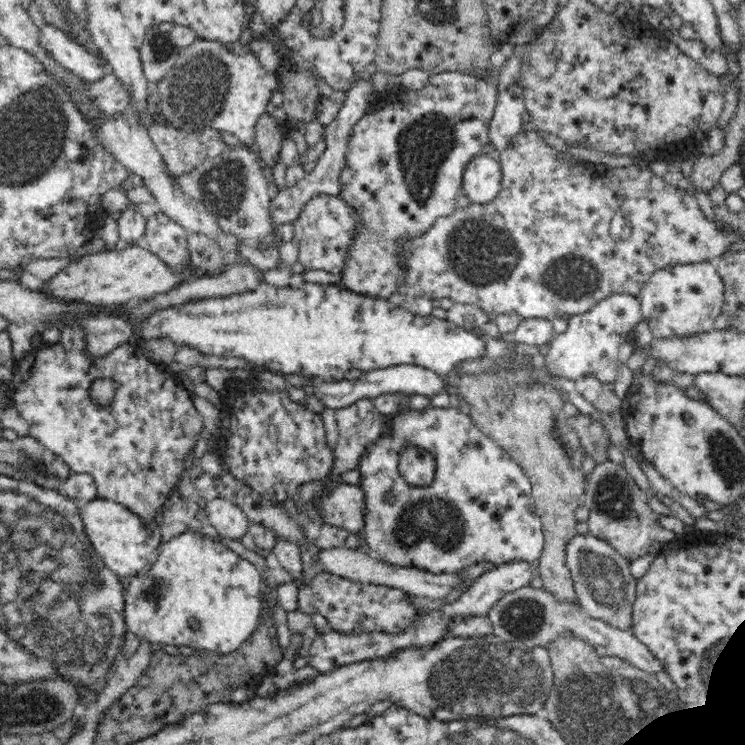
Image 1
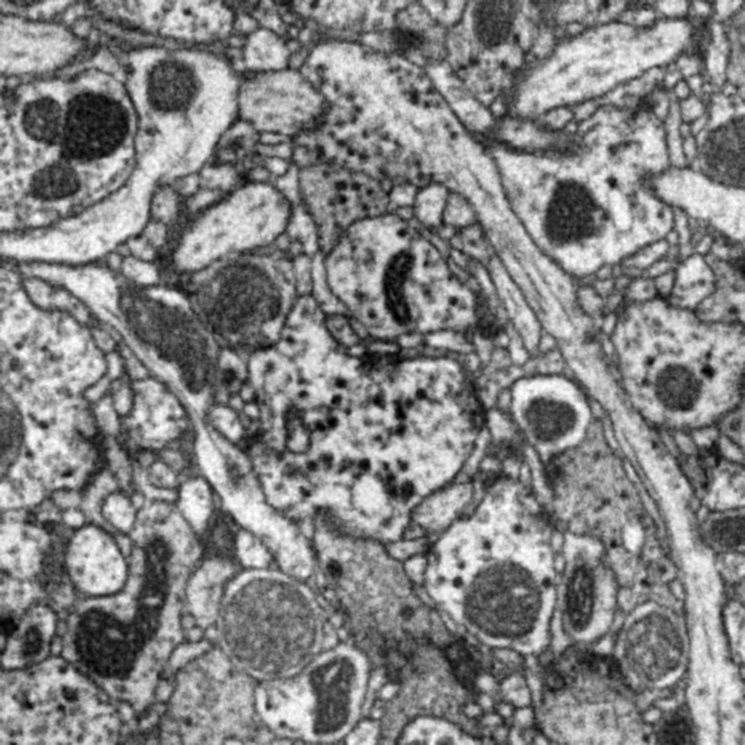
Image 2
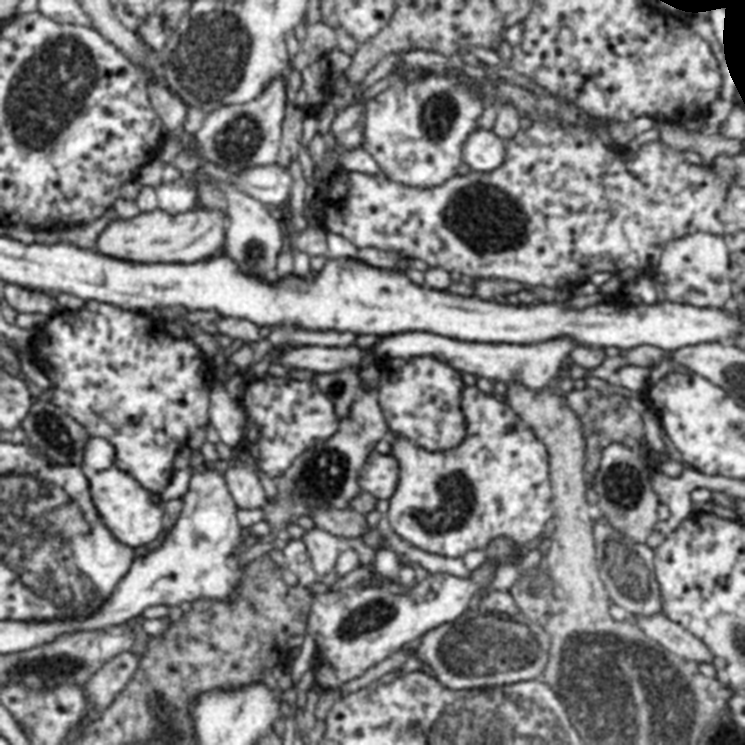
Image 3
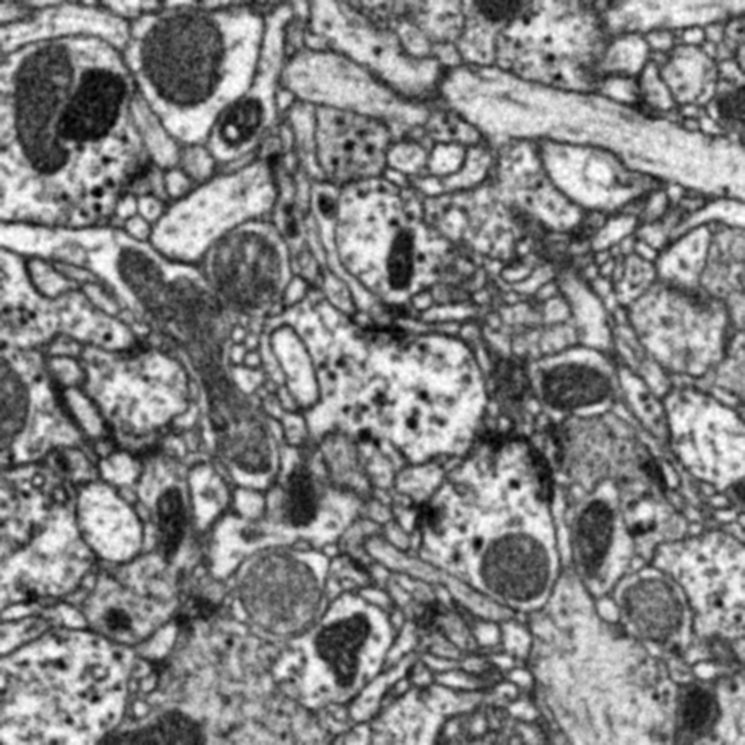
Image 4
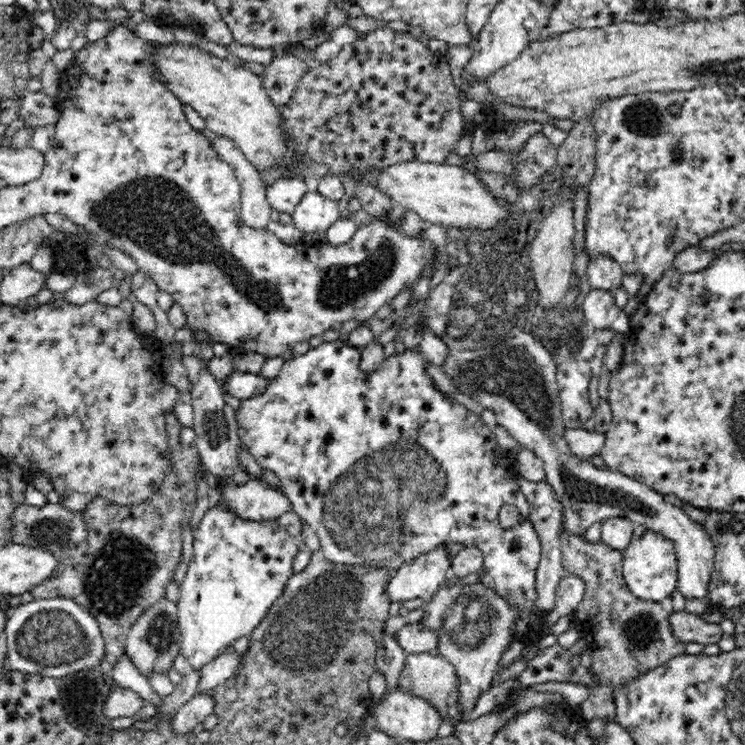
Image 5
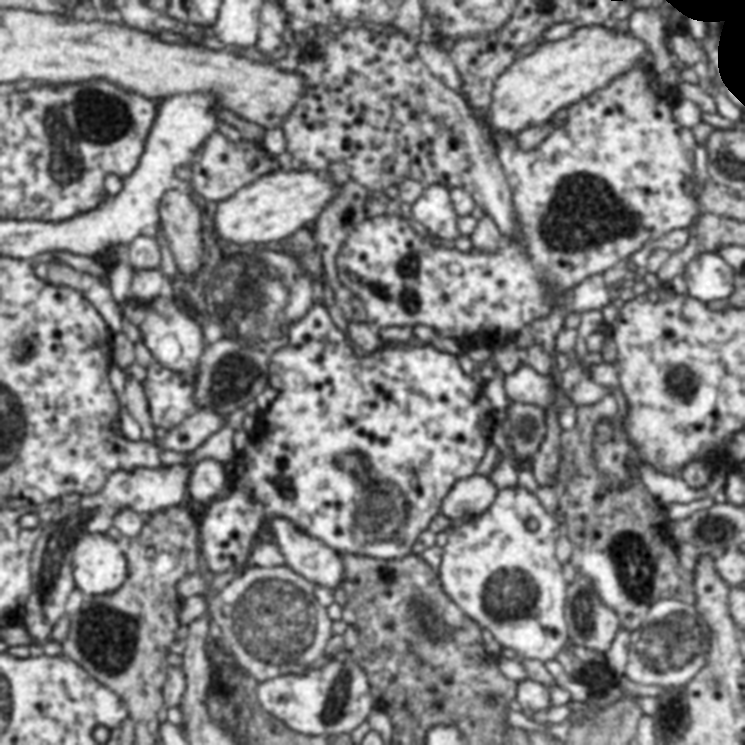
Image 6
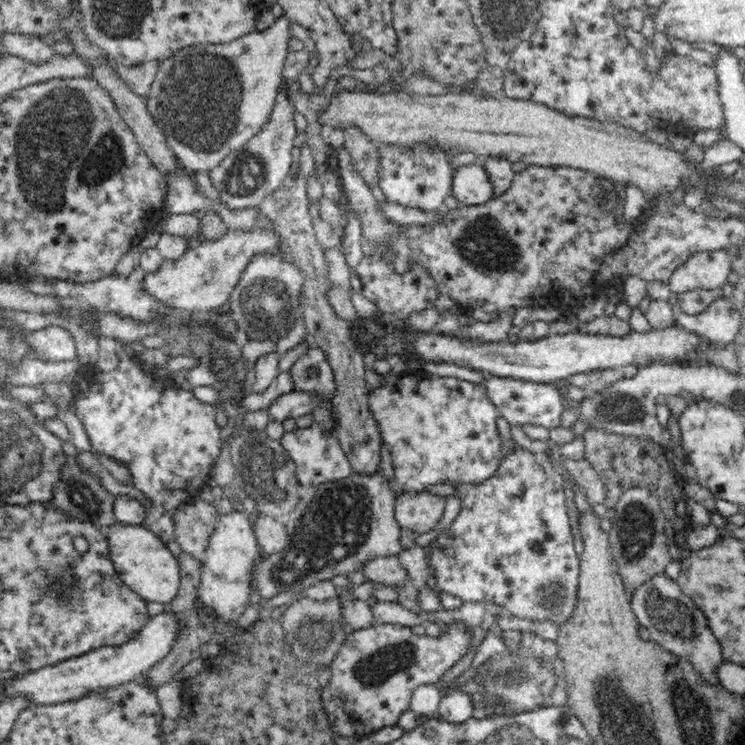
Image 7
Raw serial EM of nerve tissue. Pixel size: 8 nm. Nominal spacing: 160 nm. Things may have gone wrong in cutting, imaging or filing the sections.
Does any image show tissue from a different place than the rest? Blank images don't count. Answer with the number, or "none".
none

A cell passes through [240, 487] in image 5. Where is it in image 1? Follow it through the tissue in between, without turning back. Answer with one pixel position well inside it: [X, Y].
[346, 507]

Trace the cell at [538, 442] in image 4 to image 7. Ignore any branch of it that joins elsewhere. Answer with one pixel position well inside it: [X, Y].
[628, 408]

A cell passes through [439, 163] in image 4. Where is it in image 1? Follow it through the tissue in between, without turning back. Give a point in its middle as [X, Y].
[482, 181]

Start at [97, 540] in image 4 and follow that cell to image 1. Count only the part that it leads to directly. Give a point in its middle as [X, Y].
[124, 540]

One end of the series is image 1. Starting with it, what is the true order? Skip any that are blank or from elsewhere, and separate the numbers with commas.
1, 3, 7, 4, 2, 6, 5

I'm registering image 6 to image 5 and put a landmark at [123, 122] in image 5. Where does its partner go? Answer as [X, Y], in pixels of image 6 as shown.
[621, 122]

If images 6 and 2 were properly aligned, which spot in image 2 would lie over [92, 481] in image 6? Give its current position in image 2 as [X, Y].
[86, 485]

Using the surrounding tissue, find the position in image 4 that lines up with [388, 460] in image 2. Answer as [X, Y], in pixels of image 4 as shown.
[397, 427]

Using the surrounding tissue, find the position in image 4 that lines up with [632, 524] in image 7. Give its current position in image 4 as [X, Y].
[602, 500]

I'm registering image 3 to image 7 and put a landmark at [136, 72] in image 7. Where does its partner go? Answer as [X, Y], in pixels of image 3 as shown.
[140, 21]

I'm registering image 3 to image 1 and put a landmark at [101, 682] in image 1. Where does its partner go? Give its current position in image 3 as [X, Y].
[112, 647]

